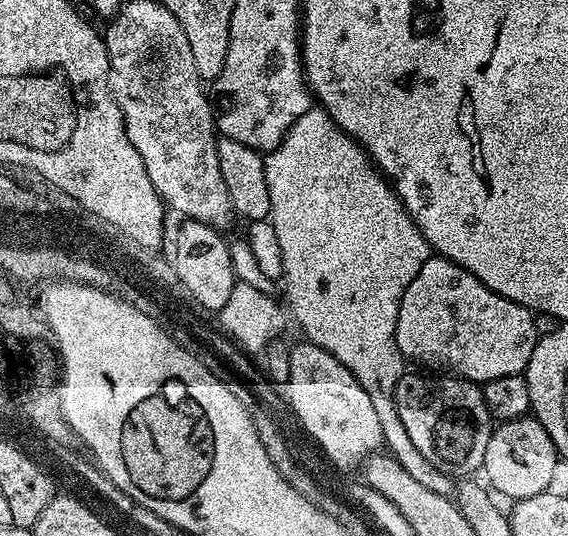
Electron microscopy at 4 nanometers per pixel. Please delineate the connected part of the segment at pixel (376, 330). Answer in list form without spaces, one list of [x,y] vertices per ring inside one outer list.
[[[313,107],[306,111],[297,121],[288,128],[287,135],[278,143],[276,149],[271,150],[264,157],[266,167],[266,187],[270,187],[270,207],[272,216],[270,218],[274,227],[275,234],[278,235],[278,243],[282,247],[282,267],[284,275],[282,286],[284,285],[284,297],[288,300],[288,309],[292,312],[292,317],[304,328],[303,336],[307,340],[313,341],[318,347],[330,351],[334,359],[338,359],[344,366],[352,372],[354,379],[358,379],[360,386],[370,395],[370,403],[374,403],[374,411],[378,411],[378,419],[382,423],[382,435],[387,452],[396,458],[398,464],[406,469],[414,480],[422,483],[429,491],[437,492],[438,495],[449,496],[454,489],[453,478],[446,473],[440,473],[438,467],[434,467],[422,456],[422,451],[410,443],[410,435],[406,433],[406,426],[402,419],[398,417],[398,407],[396,406],[396,384],[406,372],[406,358],[400,350],[396,348],[396,324],[398,323],[398,307],[402,303],[402,295],[406,287],[410,287],[410,279],[422,271],[422,263],[426,263],[429,257],[433,256],[433,251],[428,246],[428,241],[422,235],[422,231],[412,222],[412,217],[406,211],[406,207],[400,201],[396,190],[392,188],[387,177],[372,164],[372,158],[368,156],[365,149],[356,140],[343,133],[334,123],[334,119],[323,108]]]

